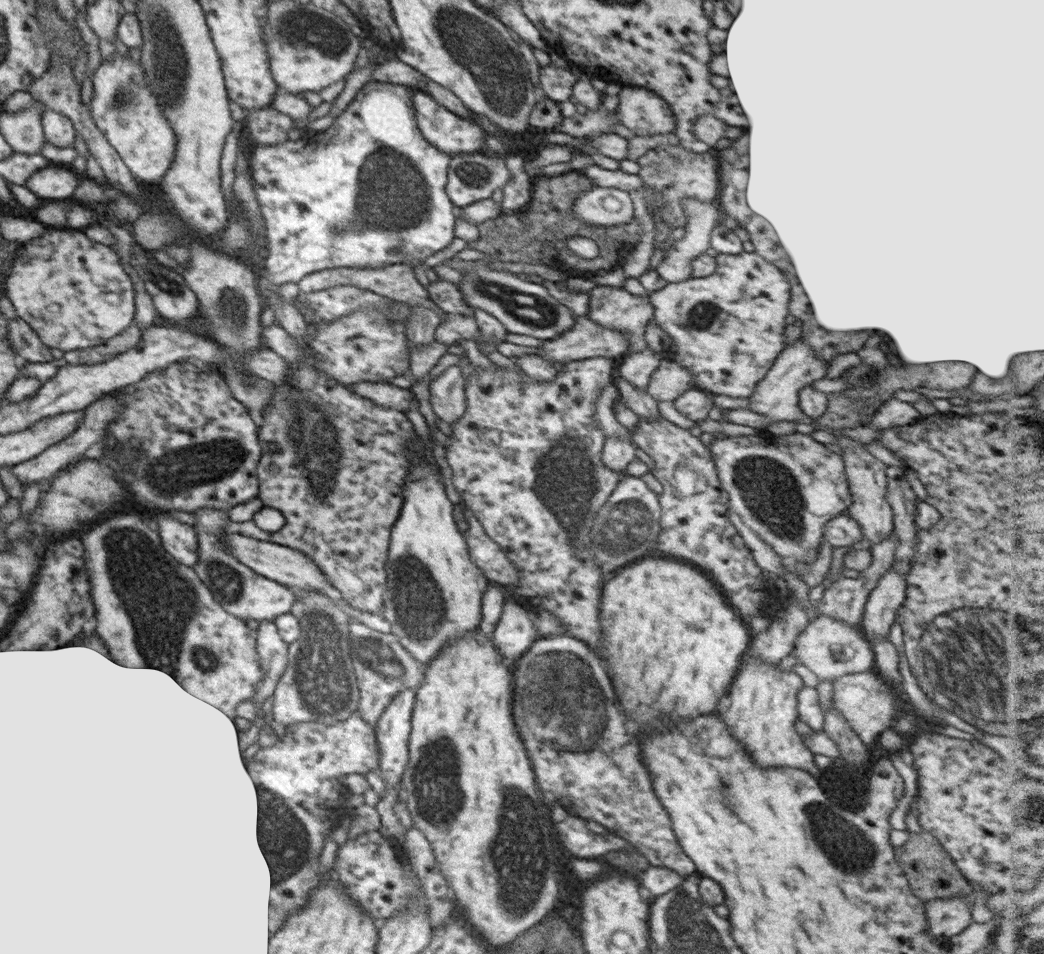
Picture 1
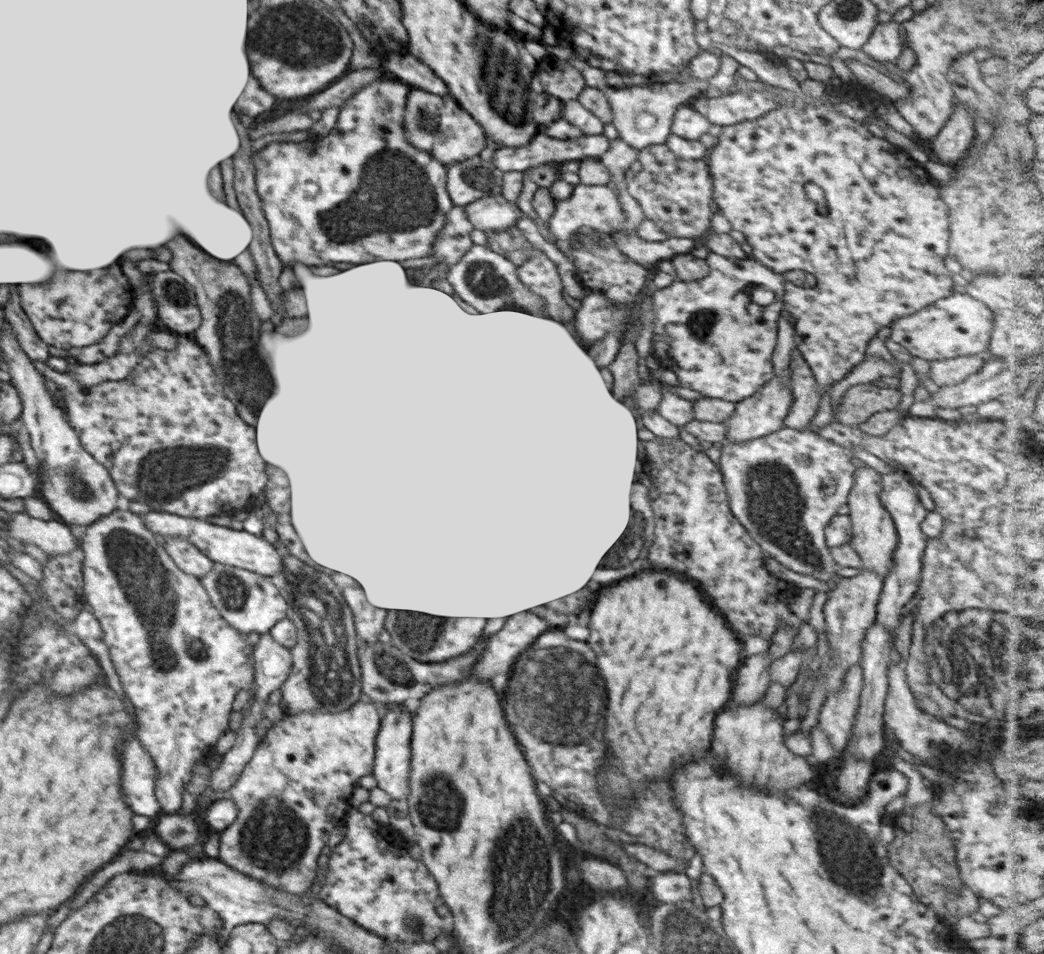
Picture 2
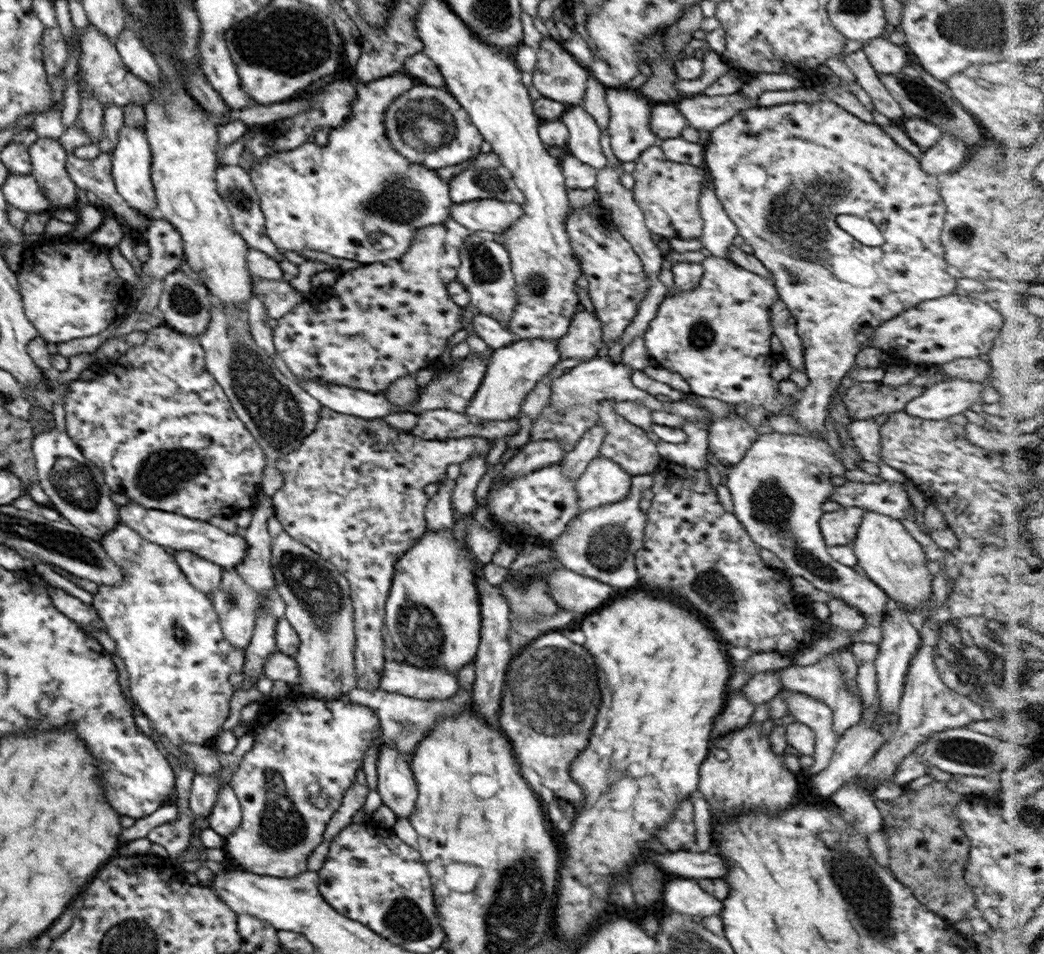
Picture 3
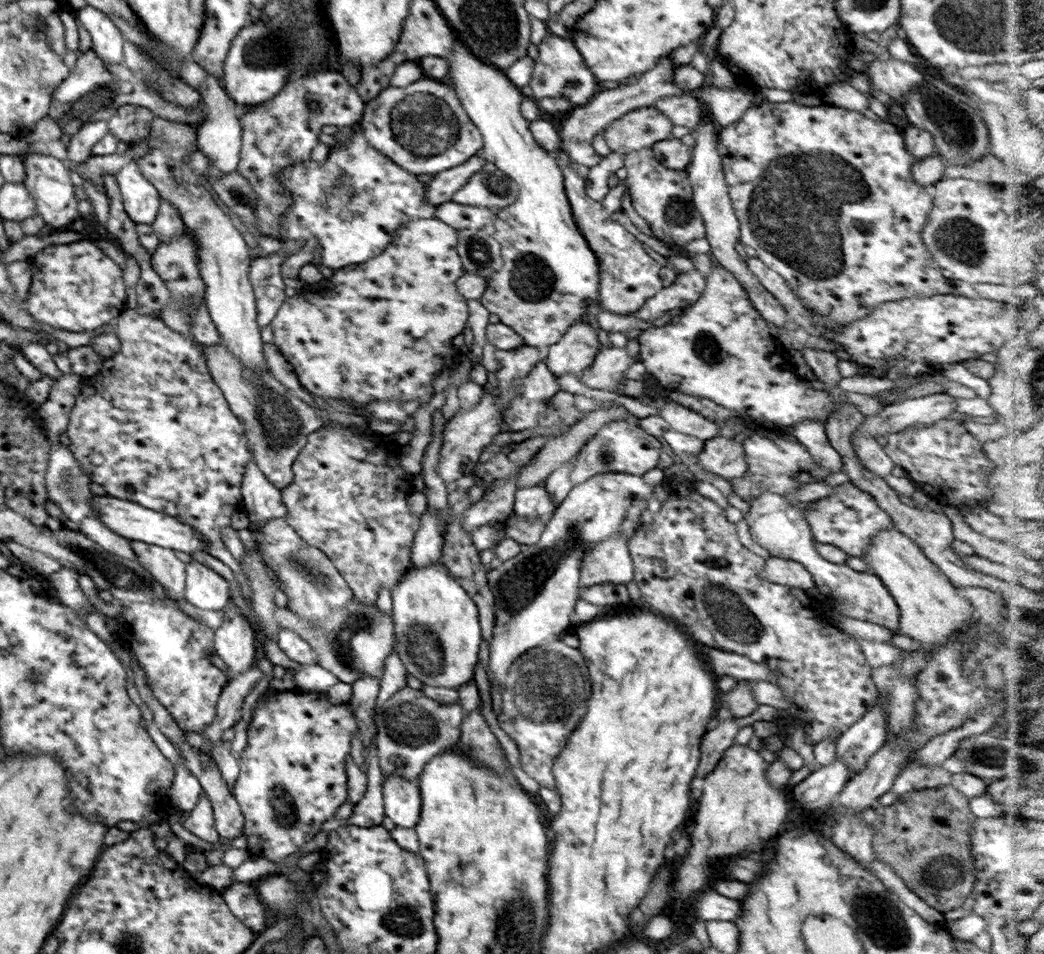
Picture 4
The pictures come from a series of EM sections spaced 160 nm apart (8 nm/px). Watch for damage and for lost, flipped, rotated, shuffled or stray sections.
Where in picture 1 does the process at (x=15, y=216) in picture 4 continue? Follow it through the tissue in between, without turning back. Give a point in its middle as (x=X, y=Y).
(x=55, y=183)

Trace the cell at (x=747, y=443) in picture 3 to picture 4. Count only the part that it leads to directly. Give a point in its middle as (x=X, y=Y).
(x=725, y=458)

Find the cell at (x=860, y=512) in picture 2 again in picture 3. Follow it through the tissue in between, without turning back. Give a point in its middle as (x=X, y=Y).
(x=884, y=548)

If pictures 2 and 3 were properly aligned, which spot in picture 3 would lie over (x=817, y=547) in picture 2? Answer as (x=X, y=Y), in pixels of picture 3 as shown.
(x=817, y=547)

